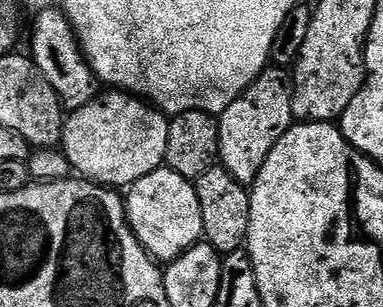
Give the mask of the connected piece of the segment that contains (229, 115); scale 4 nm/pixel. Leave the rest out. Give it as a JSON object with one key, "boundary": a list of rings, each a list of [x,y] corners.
{"boundary":[[[279,69],[263,71],[243,90],[241,97],[218,116],[218,162],[241,184],[254,184],[261,165],[265,165],[269,153],[273,153],[273,145],[293,126],[291,83],[288,76],[286,79],[283,75],[286,74]]]}

